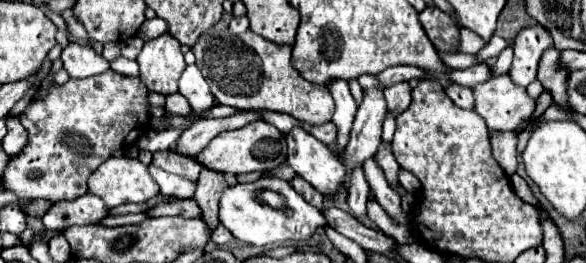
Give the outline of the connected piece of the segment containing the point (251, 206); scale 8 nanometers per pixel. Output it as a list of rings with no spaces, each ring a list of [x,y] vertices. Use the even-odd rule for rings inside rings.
[[[265,176],[251,184],[233,184],[223,190],[219,198],[219,222],[241,242],[249,242],[253,246],[271,246],[275,242],[287,242],[287,240],[307,240],[315,234],[319,227],[327,225],[323,214],[307,204],[287,180]],[[261,190],[273,190],[273,192],[289,192],[289,210],[287,208],[271,208],[263,204],[257,198],[257,192]]]

